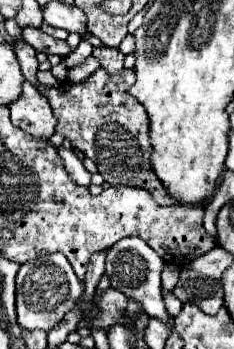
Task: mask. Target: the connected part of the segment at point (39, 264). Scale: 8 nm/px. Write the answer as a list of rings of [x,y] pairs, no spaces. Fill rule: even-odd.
[[[62,253],[44,255],[30,263],[24,263],[16,275],[16,311],[18,311],[18,325],[22,329],[42,329],[50,331],[62,317],[70,311],[74,301],[82,295],[84,285],[76,277],[72,265]]]

